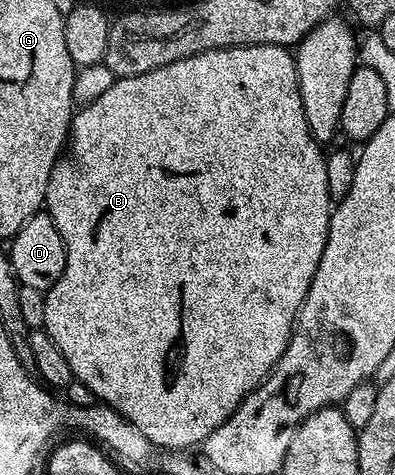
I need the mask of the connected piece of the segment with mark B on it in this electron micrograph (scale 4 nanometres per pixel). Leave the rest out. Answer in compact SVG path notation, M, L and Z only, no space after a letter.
M231 46L225 50L207 50L189 58L174 60L162 68L142 72L138 76L116 78L89 106L84 106L81 110L79 107L73 113L66 156L61 157L60 161L54 164L54 168L50 172L50 184L46 188L46 196L44 197L46 212L54 220L60 235L64 237L66 268L62 272L58 284L51 286L45 293L46 320L42 328L48 333L50 340L54 340L54 344L58 344L58 352L62 352L62 356L66 356L73 379L86 384L86 388L90 388L90 392L94 392L94 396L103 405L114 408L125 420L134 424L134 428L138 428L138 432L142 432L142 436L146 436L146 440L150 440L153 447L160 449L161 446L164 452L184 452L189 449L187 446L199 447L208 439L210 432L214 432L214 428L222 425L236 411L238 404L242 404L250 392L254 392L263 384L264 379L272 373L278 364L282 352L286 352L292 329L296 326L296 317L300 314L300 305L306 300L306 292L314 280L314 272L318 272L318 264L322 260L322 252L326 248L328 225L334 209L332 197L326 188L326 164L324 163L326 154L325 151L320 150L323 150L321 143L313 138L310 128L306 124L302 96L300 95L300 81L296 75L296 59L293 51L283 46Z

